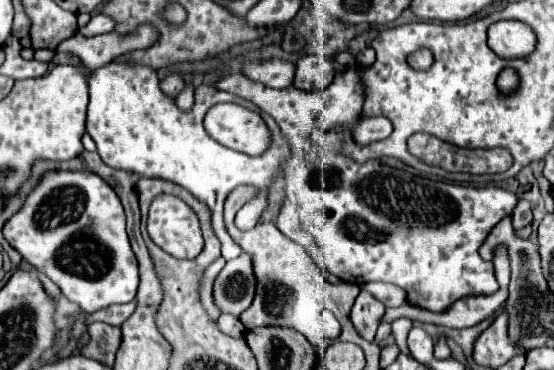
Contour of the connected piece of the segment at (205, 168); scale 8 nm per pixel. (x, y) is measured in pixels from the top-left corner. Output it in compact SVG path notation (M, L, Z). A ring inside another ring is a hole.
M79 61L79 69L87 71L89 85L89 111L87 111L87 133L97 143L97 153L101 159L113 167L135 173L145 179L163 179L187 189L193 197L203 201L213 213L215 233L221 241L221 255L225 261L231 261L243 253L243 249L231 239L223 223L223 203L225 197L237 185L255 185L265 195L265 207L269 205L267 193L275 183L277 175L283 171L291 157L291 145L283 137L283 131L275 123L275 119L255 107L249 99L237 97L227 91L217 91L213 87L197 87L195 101L189 111L179 109L175 97L169 97L161 91L157 73L147 69L147 65L139 65L135 61L111 61L99 69L89 69ZM215 103L239 103L247 109L259 109L263 113L263 121L273 133L273 143L263 157L249 157L245 153L233 151L211 139L203 127L205 113Z

